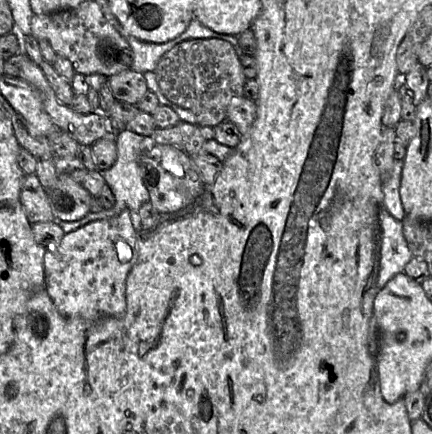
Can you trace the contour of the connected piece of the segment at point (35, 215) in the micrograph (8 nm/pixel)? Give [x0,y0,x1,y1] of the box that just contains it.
[20,174,55,224]

